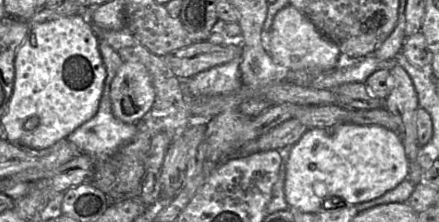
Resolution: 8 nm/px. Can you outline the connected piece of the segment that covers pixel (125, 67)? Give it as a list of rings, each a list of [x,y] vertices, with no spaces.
[[[123,62],[111,82],[110,100],[117,119],[125,123],[140,121],[155,100],[154,86],[145,66]]]

